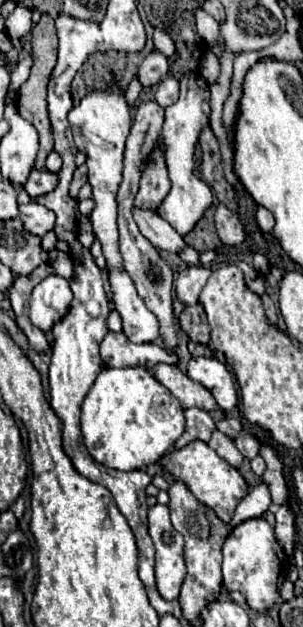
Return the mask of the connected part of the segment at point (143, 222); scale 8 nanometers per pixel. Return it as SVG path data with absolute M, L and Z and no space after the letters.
M135 209L135 221L139 225L139 231L157 247L169 253L181 253L187 243L183 241L183 237L159 215L155 215L155 211L141 211Z

